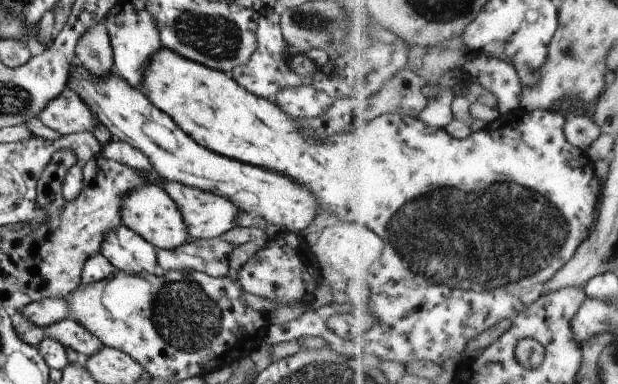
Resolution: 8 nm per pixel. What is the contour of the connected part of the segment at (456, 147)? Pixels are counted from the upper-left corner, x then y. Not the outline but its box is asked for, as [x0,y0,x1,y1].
[141,47,601,366]

